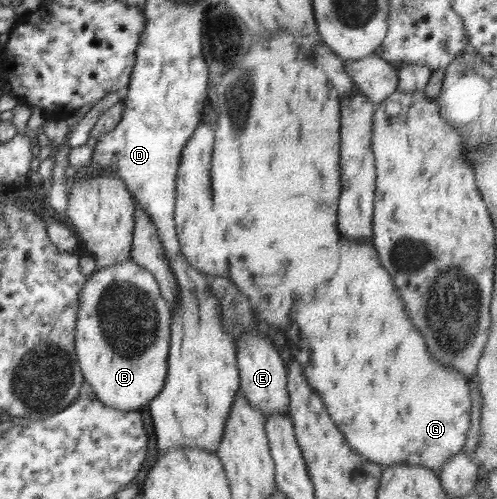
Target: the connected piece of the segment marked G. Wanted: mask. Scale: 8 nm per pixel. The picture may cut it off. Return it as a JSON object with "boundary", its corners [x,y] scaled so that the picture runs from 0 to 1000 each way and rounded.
{"boundary":[[[684,477],[680,493],[684,493],[680,497],[684,501],[684,533],[680,533],[672,557],[660,565],[656,589],[644,601],[636,601],[636,609],[612,609],[604,601],[588,617],[588,633],[584,637],[592,641],[592,625],[600,621],[598,647],[600,665],[604,665],[600,669],[600,705],[596,705],[592,717],[612,737],[608,747],[616,749],[616,764],[620,764],[624,776],[650,800],[656,828],[664,832],[664,840],[670,842],[672,852],[692,868],[700,892],[720,910],[728,912],[730,918],[761,928],[769,938],[777,936],[777,932],[813,928],[849,932],[849,936],[885,942],[893,928],[901,928],[905,916],[930,908],[930,900],[938,888],[938,872],[946,854],[946,826],[950,822],[950,798],[944,774],[948,760],[934,754],[930,745],[918,745],[918,741],[909,741],[901,733],[889,733],[877,721],[869,721],[869,713],[861,709],[861,697],[853,689],[849,669],[833,657],[833,649],[825,645],[825,637],[821,637],[821,629],[813,621],[813,609],[809,609],[809,601],[801,593],[801,585],[797,585],[797,573],[793,573],[785,549],[769,537],[767,521],[748,483],[740,479],[732,481],[732,485],[708,485],[708,481],[696,481],[696,477]]]}

